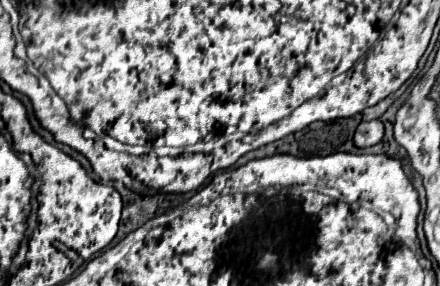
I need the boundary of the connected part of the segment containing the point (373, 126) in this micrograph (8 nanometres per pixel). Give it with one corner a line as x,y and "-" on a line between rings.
380,120
360,122
356,128
356,134
354,134
354,142
356,142
356,146
366,148
366,146
378,144
382,140
382,136
384,136
384,124

